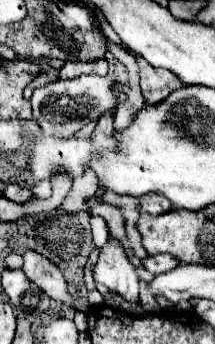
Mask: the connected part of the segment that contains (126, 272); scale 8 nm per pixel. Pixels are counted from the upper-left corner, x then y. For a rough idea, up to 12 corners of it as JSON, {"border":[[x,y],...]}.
{"border":[[116,240],[102,246],[94,280],[138,302],[140,280]]}

